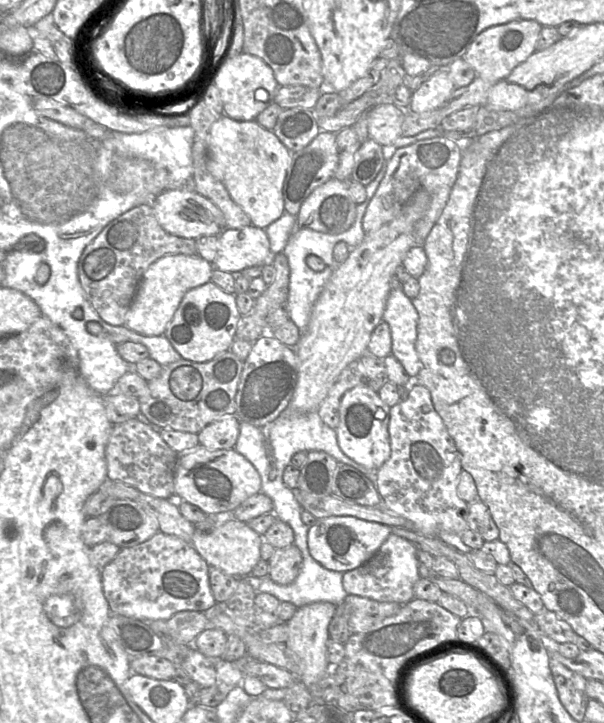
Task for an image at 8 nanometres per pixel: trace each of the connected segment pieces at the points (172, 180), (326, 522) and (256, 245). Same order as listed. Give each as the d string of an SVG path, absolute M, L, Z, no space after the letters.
M189 126L155 127L143 133L124 133L109 131L109 149L124 156L146 159L161 166L168 172L167 190L182 188L184 183L193 178L192 147L194 130Z
M351 516L320 518L310 527L308 547L312 557L323 567L345 573L368 562L391 534L391 527Z
M253 225L244 228L225 229L218 237L218 255L212 263L217 270L237 273L252 266L270 265L270 257L275 255L270 250L270 242L265 229Z

